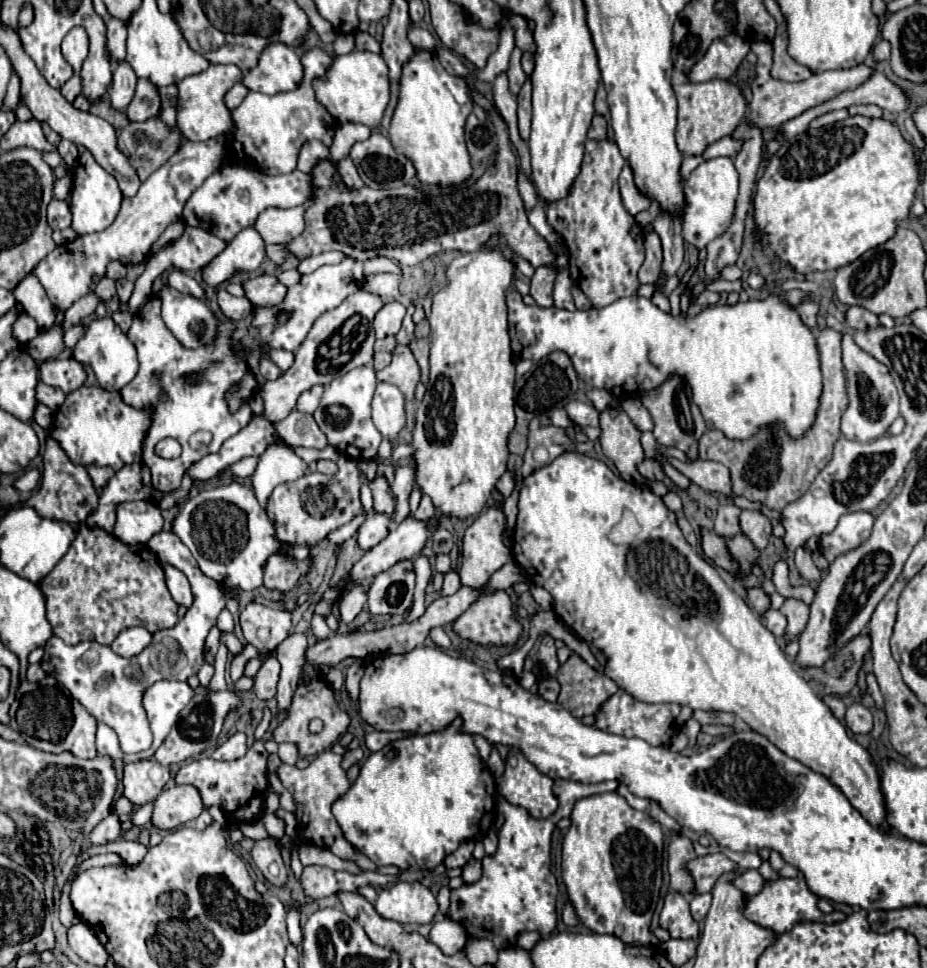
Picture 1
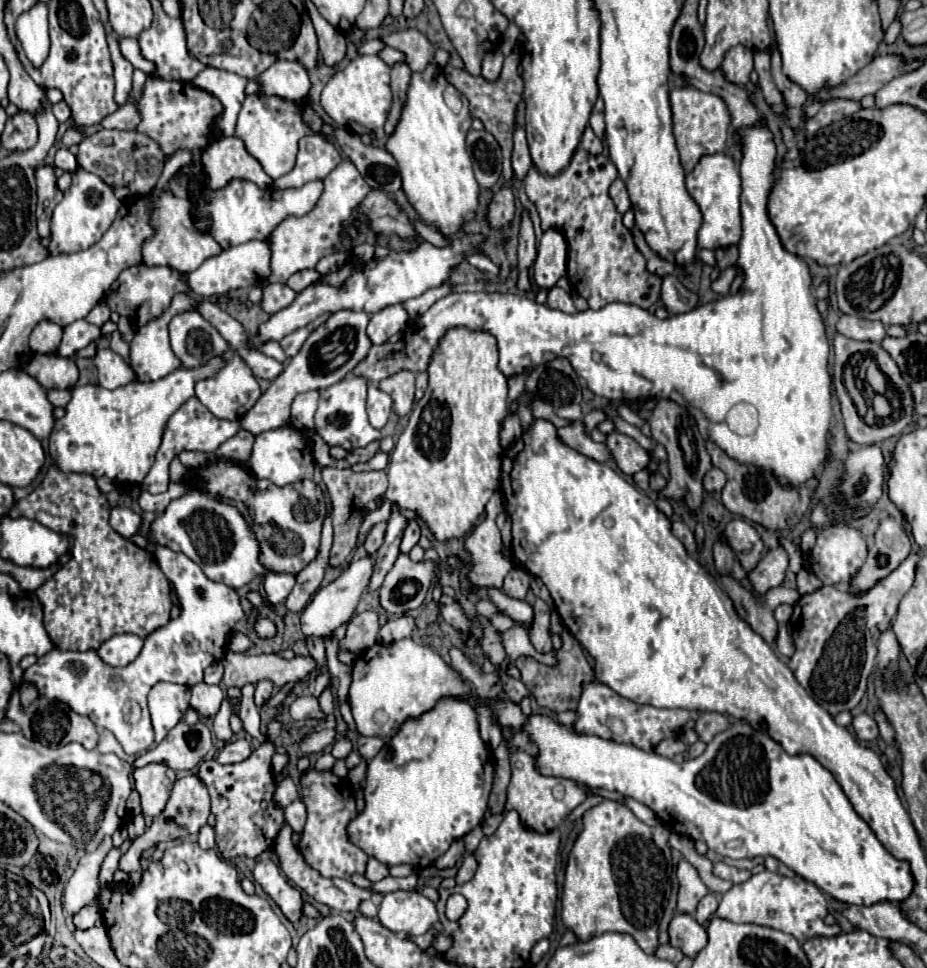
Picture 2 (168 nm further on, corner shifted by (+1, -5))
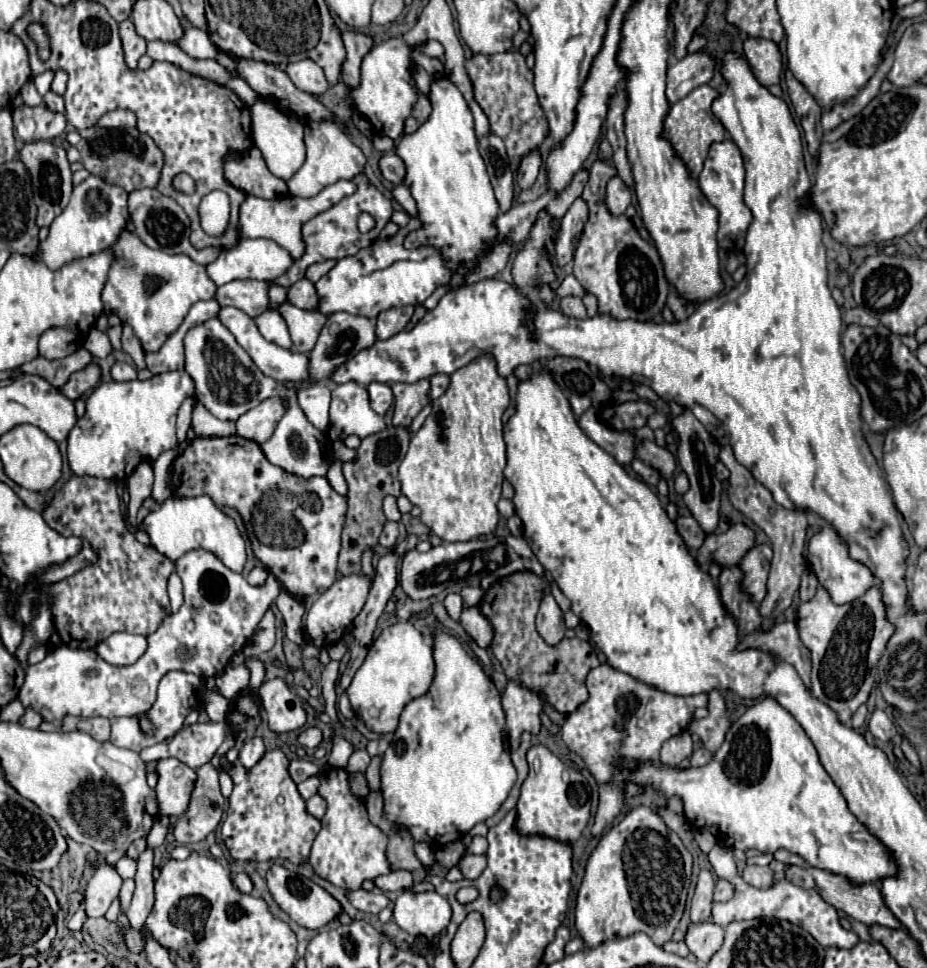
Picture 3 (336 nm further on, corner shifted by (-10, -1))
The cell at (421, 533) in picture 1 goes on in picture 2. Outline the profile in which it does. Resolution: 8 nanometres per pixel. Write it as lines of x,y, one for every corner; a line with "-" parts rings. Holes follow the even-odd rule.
364,557
358,561
352,561
338,579
334,579
326,587
318,589
316,595
312,597
312,601
304,607
304,611
300,615
302,633
306,637
322,637
324,639
324,637
330,637
334,633
334,629
348,623
354,615
354,609
356,609
362,593
366,591
368,583
370,583
370,575
372,575
372,557

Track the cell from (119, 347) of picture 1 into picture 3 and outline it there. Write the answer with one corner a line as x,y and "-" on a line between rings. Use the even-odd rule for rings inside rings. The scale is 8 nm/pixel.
115,361
113,367
111,367
111,377
115,381
133,381
133,379
137,379
137,369
129,363

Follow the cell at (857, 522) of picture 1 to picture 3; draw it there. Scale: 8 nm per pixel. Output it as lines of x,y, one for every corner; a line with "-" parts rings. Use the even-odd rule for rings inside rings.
823,525
823,529
819,533
815,533
811,539
809,539
809,545
807,545
807,561
809,561
809,567
813,569
813,573
817,575
819,579
819,585
823,585
831,599
837,603
837,605
843,605
843,603
851,603
855,601
857,597
861,597
871,585
873,585
873,573
867,565
855,561
849,557
849,549
847,549
847,543
839,537
837,529
833,525

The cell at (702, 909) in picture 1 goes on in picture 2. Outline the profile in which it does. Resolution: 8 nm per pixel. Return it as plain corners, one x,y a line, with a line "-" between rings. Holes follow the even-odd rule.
708,893
706,897
702,897
698,903
698,909
696,909
696,921
700,925
704,925
704,921
716,911
716,907
718,907
718,897
714,893

